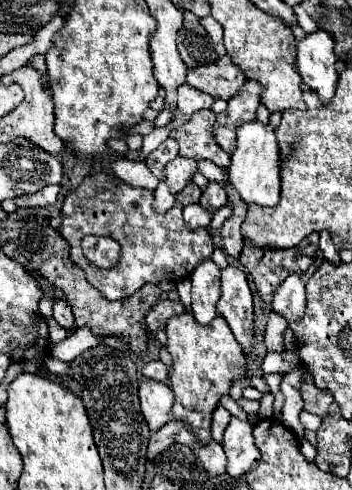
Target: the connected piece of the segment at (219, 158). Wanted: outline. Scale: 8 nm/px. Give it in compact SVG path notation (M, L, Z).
M198 111L194 117L184 123L180 129L176 129L170 137L174 137L180 145L180 153L184 157L192 157L196 161L210 159L216 165L228 165L230 155L222 151L222 147L214 139L214 123L216 113L214 111Z

